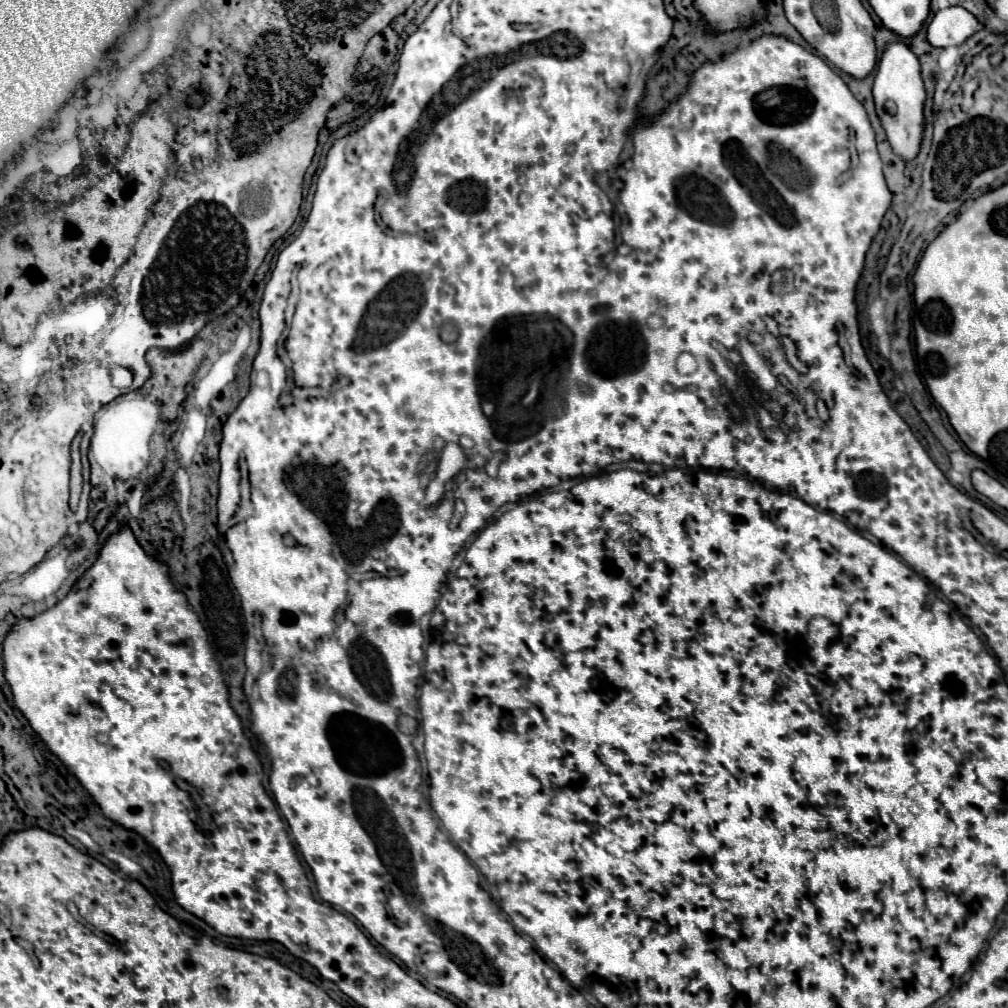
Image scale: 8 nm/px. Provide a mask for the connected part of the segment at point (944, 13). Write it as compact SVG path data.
M948 7L934 15L928 25L928 41L934 47L958 47L970 35L982 31L982 23L964 7Z

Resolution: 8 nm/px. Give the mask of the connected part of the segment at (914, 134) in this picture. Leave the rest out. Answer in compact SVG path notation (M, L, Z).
M892 43L886 47L874 79L874 103L876 103L876 115L882 123L892 153L900 157L904 163L914 161L920 153L920 145L926 129L926 119L924 119L926 89L920 77L920 63L906 45Z

